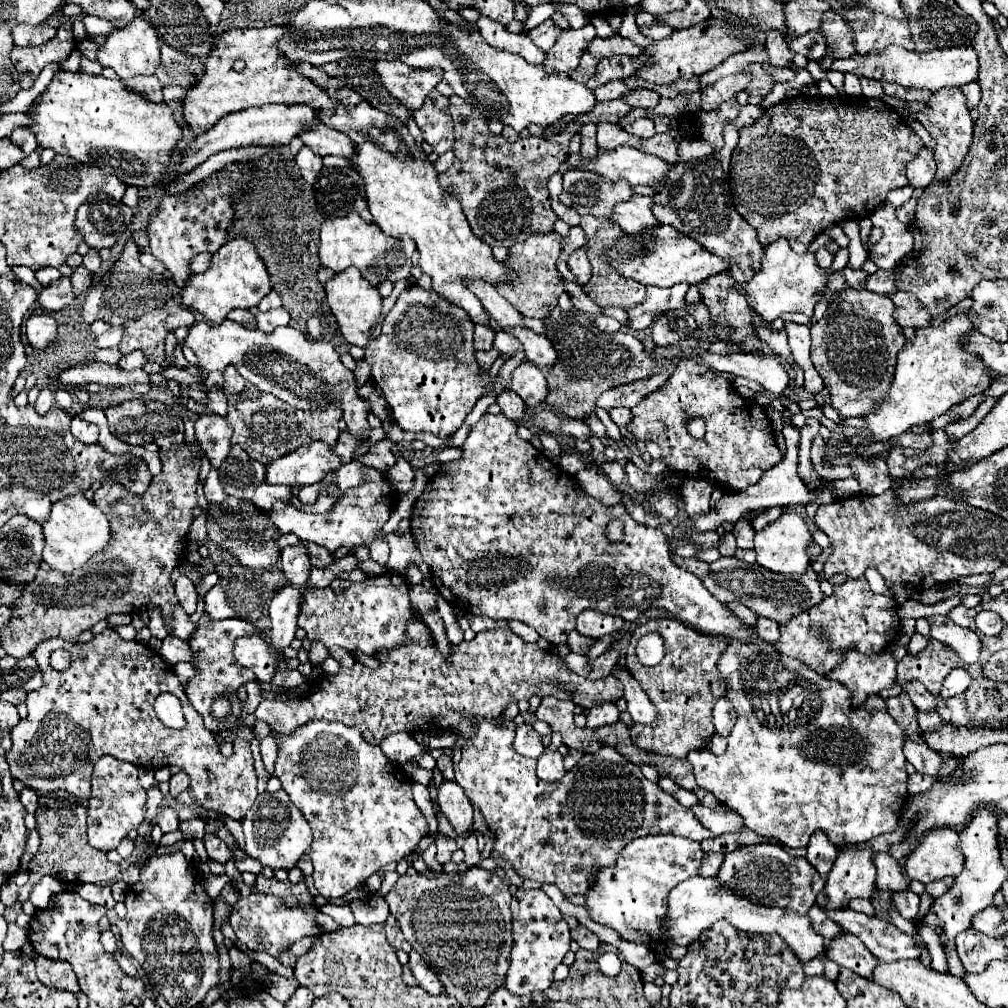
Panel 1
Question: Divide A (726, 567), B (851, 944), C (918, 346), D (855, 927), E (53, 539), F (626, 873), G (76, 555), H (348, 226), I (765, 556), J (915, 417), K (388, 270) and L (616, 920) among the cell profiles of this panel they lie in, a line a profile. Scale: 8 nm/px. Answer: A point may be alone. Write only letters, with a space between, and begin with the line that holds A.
A
B
C J
D
E G
F L
H K
I

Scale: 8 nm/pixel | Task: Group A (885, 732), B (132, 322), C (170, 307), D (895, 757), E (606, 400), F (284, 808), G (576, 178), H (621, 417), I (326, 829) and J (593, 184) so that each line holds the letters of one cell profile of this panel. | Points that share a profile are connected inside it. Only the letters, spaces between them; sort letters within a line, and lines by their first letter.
A D
B C
E
F
G J
H
I

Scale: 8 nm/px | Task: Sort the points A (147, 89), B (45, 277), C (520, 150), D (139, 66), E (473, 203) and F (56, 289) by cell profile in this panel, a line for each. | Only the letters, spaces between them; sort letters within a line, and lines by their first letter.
A
B
C E
D
F

